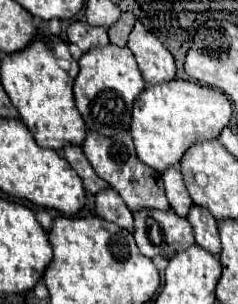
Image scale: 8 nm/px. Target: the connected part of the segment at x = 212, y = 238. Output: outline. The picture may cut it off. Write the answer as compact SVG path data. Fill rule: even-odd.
M193 206L187 220L193 226L197 244L201 248L205 248L207 252L211 252L213 256L219 256L221 242L219 242L219 228L217 228L215 218L211 218L211 214L207 214L207 210L203 210L201 206Z

